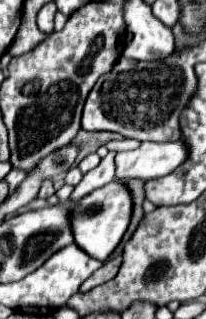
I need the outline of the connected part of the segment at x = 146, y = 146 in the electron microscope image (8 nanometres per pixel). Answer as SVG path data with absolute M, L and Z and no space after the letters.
M184 141L142 143L134 151L116 153L116 179L158 179L172 173L188 159Z

